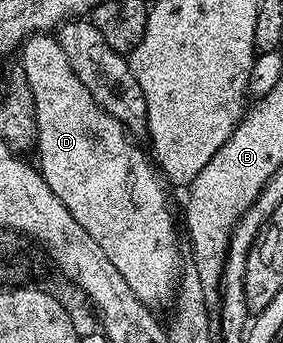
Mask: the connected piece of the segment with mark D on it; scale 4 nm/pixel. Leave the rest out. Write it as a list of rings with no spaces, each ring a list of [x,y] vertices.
[[[42,33],[25,40],[19,48],[19,62],[27,77],[27,85],[31,85],[31,97],[35,97],[35,109],[37,110],[35,155],[41,158],[39,170],[41,176],[47,181],[47,185],[51,185],[51,193],[55,193],[55,197],[59,197],[59,201],[63,201],[63,205],[67,205],[71,217],[75,217],[75,221],[79,221],[79,225],[83,225],[83,229],[87,229],[87,233],[91,233],[91,237],[95,237],[99,249],[103,249],[103,253],[107,253],[111,265],[115,265],[115,269],[119,269],[123,281],[127,281],[127,285],[131,285],[131,293],[135,293],[135,297],[139,297],[139,301],[143,301],[143,305],[149,307],[150,311],[154,313],[160,312],[160,307],[168,308],[179,278],[179,266],[177,267],[177,227],[179,231],[179,223],[178,220],[177,223],[173,220],[173,211],[169,208],[169,195],[165,192],[167,183],[160,170],[155,166],[154,160],[147,154],[146,148],[144,151],[137,144],[140,142],[125,130],[124,125],[115,121],[115,117],[111,117],[111,113],[103,110],[95,101],[95,97],[91,97],[91,93],[87,93],[87,85],[83,85],[83,81],[79,81],[79,77],[75,77],[75,69],[71,69],[71,61],[67,61],[67,53],[63,53],[59,41],[52,34]]]

